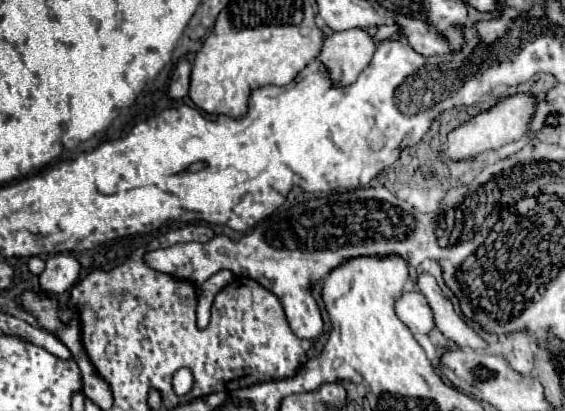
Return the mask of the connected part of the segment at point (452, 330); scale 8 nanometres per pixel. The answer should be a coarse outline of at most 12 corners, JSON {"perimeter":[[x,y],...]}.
{"perimeter":[[432,275],[418,289],[434,311],[436,327],[458,347],[484,351],[488,343],[460,315]]}

